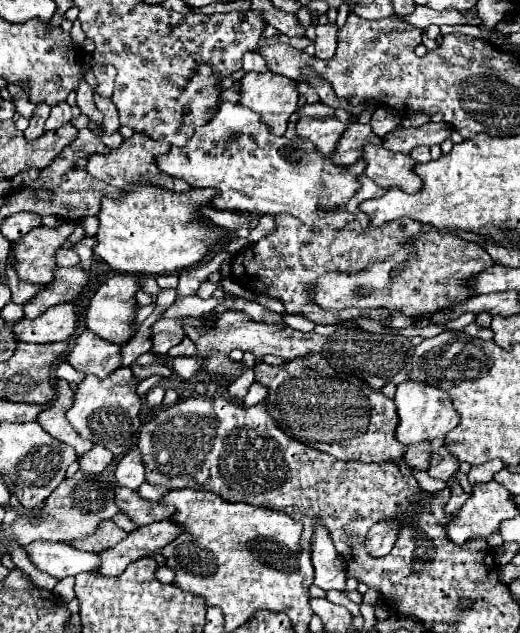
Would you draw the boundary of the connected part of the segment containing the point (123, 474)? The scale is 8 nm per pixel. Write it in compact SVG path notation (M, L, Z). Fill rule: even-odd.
M139 449L129 451L129 453L117 463L115 477L117 477L117 481L119 481L121 487L133 489L133 491L137 491L137 489L141 487L141 483L145 483L145 467L143 467L143 463L141 463L141 453L139 453Z

